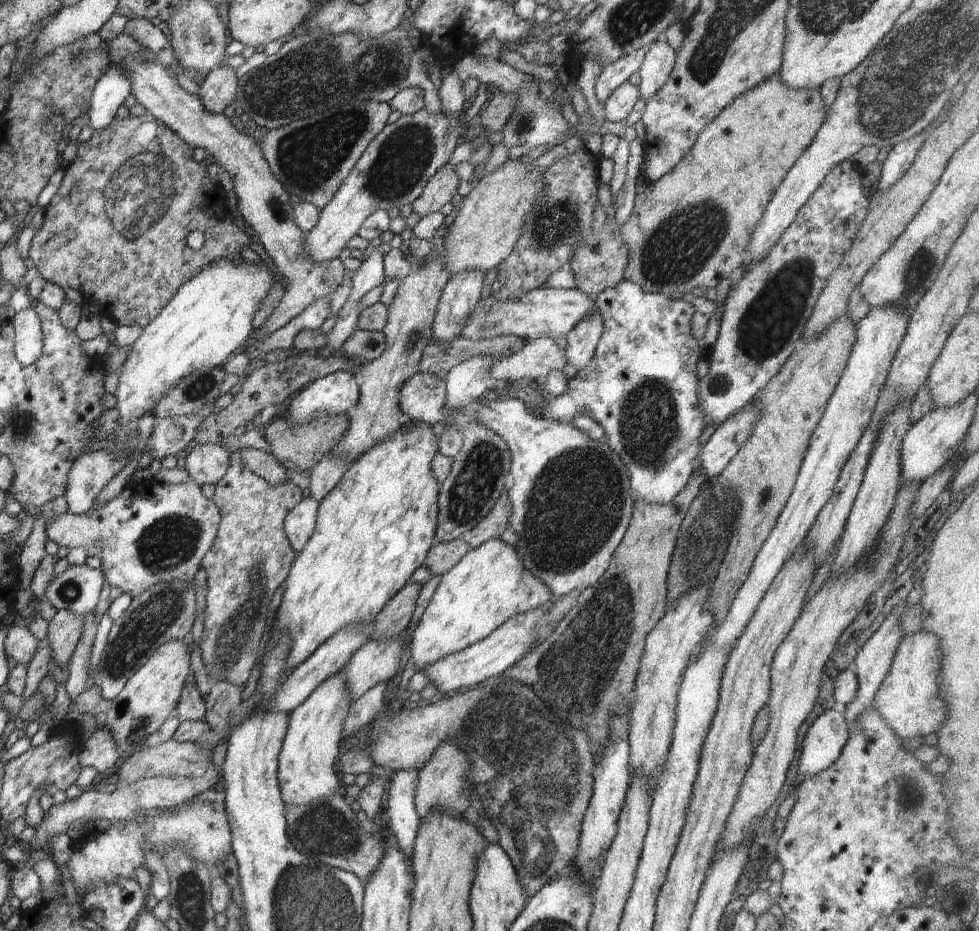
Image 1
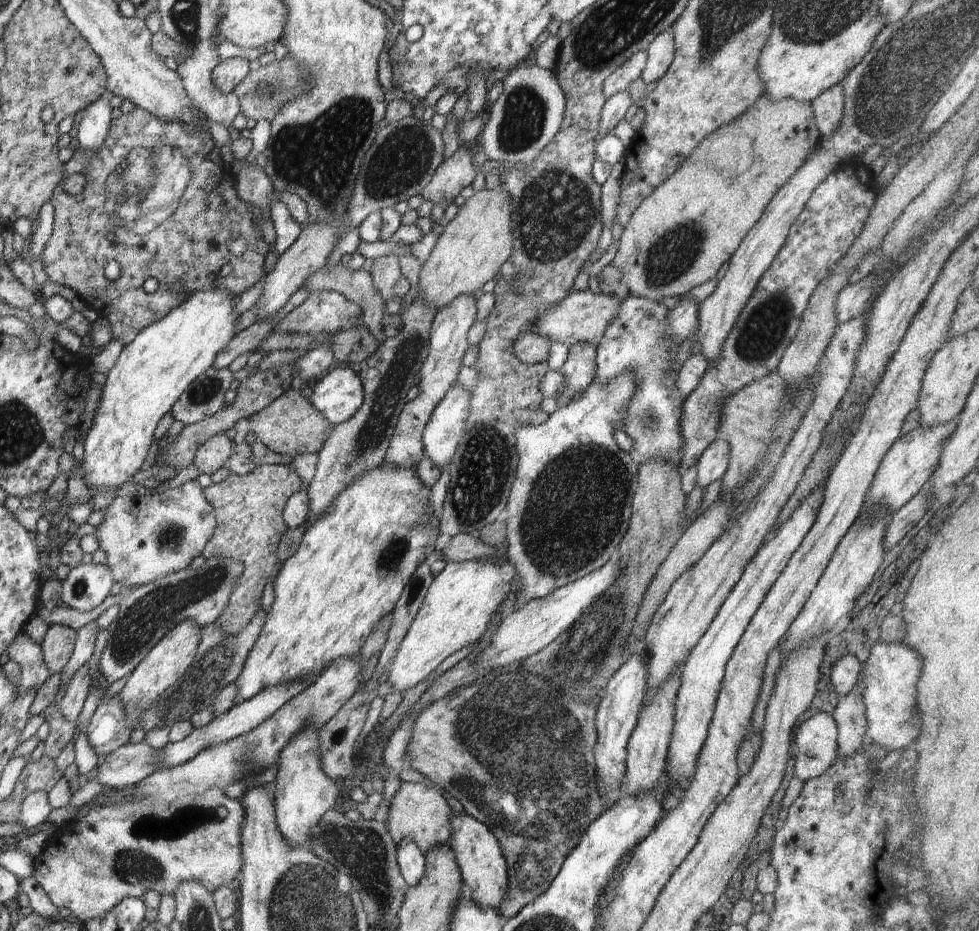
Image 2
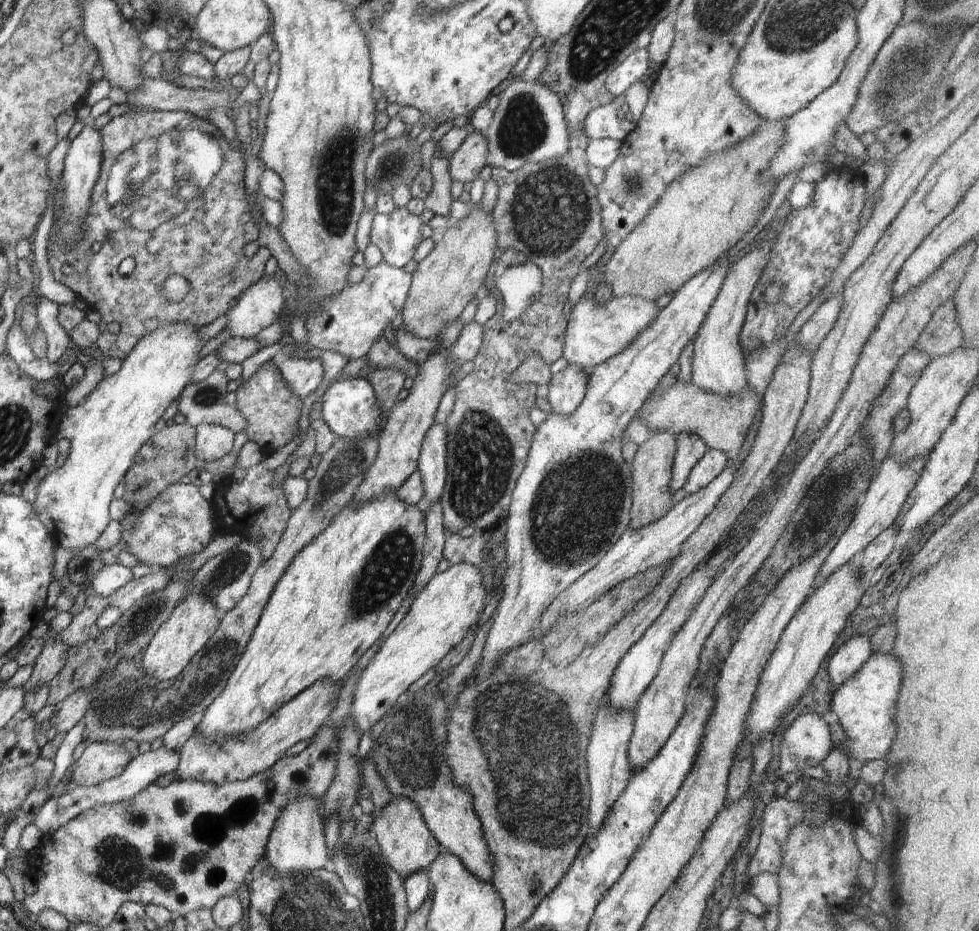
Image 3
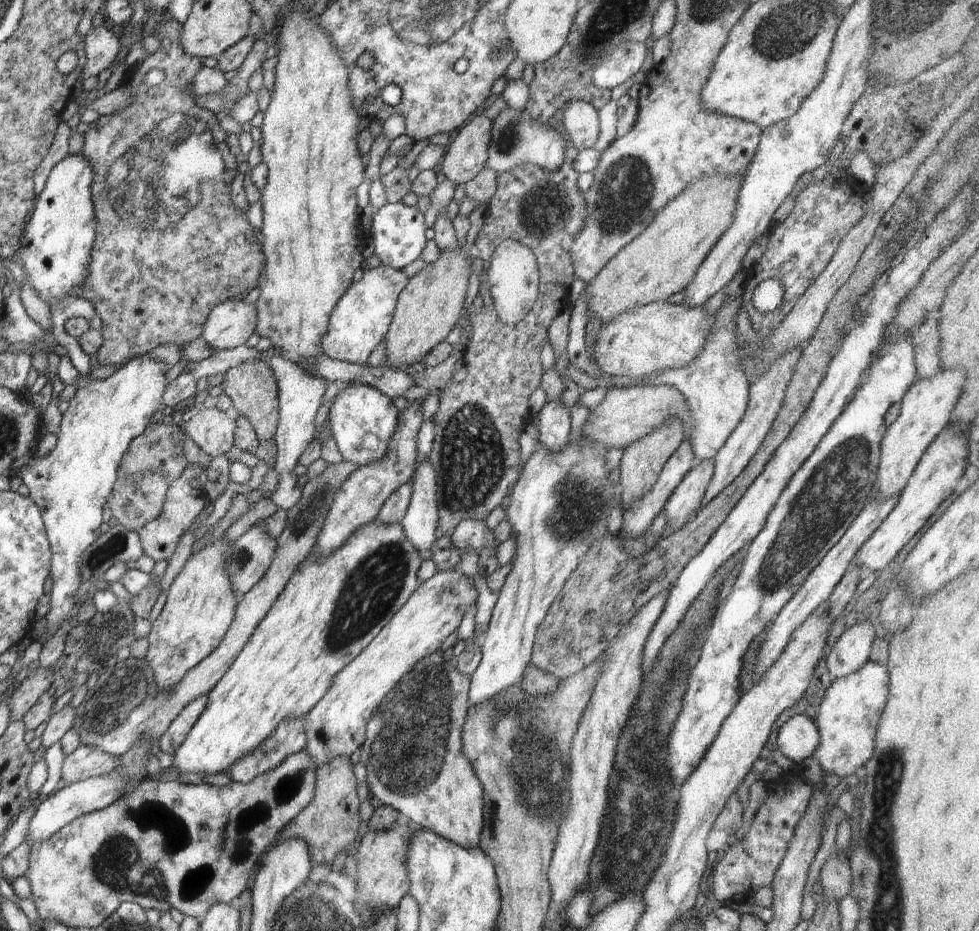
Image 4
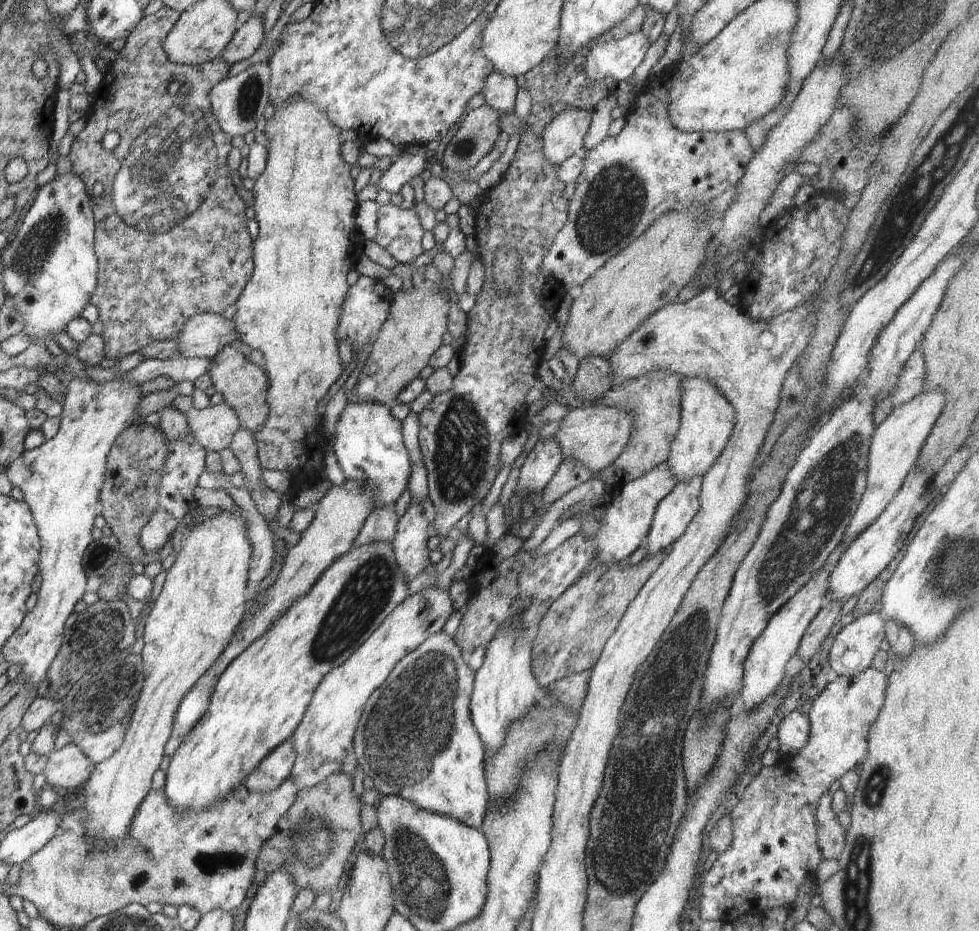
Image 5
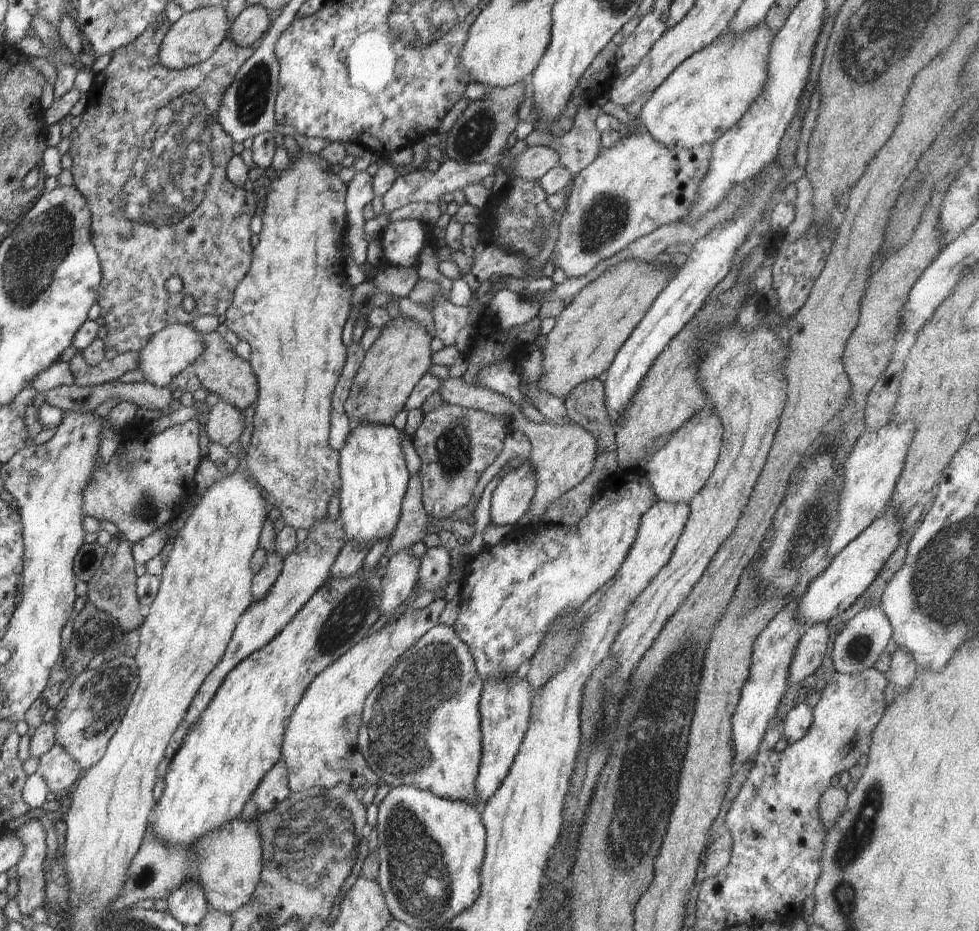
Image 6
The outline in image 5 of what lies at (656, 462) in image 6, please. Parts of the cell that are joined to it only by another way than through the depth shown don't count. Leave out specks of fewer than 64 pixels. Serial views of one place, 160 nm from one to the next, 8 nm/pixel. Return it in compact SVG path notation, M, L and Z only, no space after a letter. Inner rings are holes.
M683 377L681 380L681 425L671 444L667 458L671 473L680 481L702 477L721 455L735 425L735 408L722 393L702 377Z

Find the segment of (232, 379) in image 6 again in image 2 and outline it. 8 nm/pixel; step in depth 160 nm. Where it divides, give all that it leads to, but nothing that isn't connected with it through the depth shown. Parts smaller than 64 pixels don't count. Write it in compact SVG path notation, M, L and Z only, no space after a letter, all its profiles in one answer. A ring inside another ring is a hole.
M293 385L270 406L252 414L244 422L244 426L248 427L248 430L254 433L254 437L272 452L296 457L319 452L328 438L326 432L328 432L328 428L332 427L332 424L306 400L300 391L300 386Z

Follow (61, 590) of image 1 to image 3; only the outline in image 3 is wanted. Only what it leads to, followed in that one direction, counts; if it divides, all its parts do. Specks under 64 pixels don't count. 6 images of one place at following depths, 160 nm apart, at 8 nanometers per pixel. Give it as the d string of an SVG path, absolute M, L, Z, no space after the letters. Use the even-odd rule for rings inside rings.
M118 563L104 565L98 572L86 579L82 588L88 595L107 597L132 580L132 572L127 566Z

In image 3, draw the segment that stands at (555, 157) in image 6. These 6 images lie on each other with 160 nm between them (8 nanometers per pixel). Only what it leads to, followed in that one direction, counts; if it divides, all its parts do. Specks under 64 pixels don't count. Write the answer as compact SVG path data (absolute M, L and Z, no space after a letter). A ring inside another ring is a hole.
M623 95L619 99L615 99L610 104L595 108L585 120L586 134L590 140L615 138L623 141L628 133L635 127L634 122L621 121L618 118L618 109L621 109L622 104L625 103Z

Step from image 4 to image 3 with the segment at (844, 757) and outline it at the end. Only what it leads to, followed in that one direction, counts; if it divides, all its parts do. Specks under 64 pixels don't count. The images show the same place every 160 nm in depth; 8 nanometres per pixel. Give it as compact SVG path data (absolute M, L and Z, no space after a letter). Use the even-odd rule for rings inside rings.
M872 653L858 672L837 687L831 710L838 716L845 731L846 740L840 746L848 758L852 755L858 760L870 761L889 753L897 734L895 710L902 679L903 666L896 656Z

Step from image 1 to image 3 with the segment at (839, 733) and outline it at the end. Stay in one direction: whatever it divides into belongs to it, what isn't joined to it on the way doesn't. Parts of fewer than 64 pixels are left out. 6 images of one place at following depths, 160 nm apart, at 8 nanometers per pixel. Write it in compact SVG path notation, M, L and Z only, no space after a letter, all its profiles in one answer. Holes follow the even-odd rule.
M799 716L784 734L780 748L780 775L794 772L800 776L803 768L820 766L833 745L828 723L822 716Z

